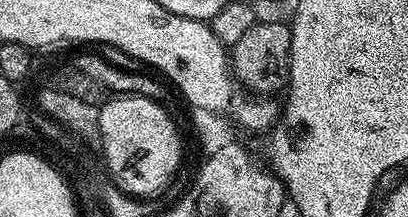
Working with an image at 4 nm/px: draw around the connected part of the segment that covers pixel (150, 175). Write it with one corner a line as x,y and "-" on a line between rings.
113,95
100,107
97,117
101,128
101,151
103,165
109,168
112,184
118,185
124,193
138,199
153,199
160,189
169,185
169,180
177,173
181,165
181,133
175,122
169,118
166,106
159,101
152,101
150,97
136,95

